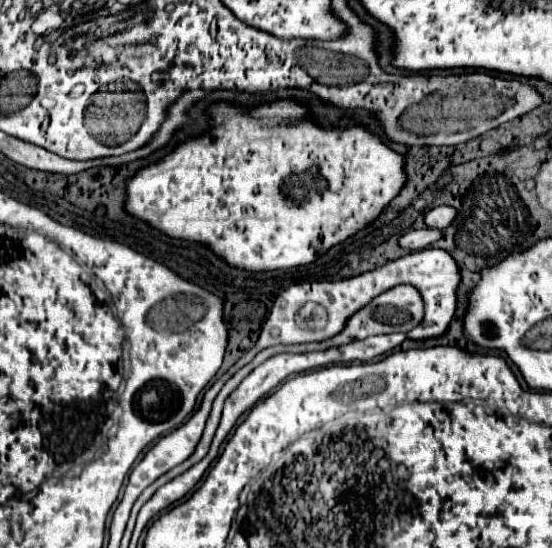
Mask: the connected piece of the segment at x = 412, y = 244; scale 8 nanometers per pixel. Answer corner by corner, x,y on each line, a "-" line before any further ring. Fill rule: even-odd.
422,229
422,231
408,231
398,239
398,245
410,251
420,251
426,249
430,243
438,241
442,237
442,231
438,229

